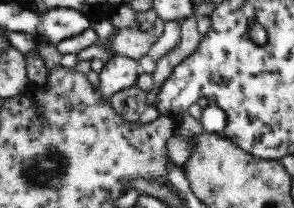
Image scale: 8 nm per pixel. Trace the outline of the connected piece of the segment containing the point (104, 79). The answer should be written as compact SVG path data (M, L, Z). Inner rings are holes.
M114 55L110 62L103 64L99 74L101 99L109 101L116 92L131 88L137 84L138 60L124 55Z

